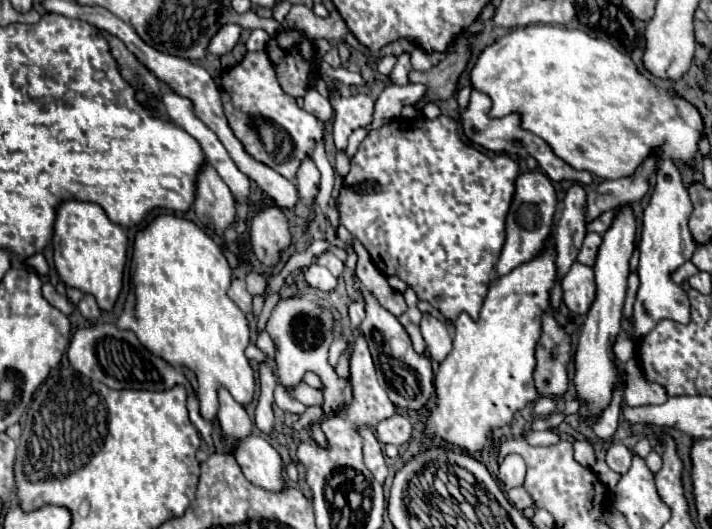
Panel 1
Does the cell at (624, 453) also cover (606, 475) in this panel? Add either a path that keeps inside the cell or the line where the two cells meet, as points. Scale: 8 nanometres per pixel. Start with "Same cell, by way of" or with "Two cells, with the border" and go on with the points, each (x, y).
Two cells, with the border (603, 457), (604, 461), (609, 465), (609, 468), (611, 468), (613, 472), (616, 472), (617, 474), (621, 475)

